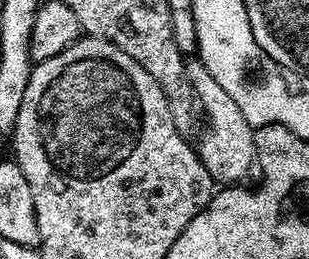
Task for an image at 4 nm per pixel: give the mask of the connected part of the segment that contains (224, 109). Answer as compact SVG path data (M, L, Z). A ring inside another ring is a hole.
M200 60L187 61L186 71L188 80L192 80L192 88L196 88L196 96L202 105L205 122L204 129L196 142L198 158L204 164L204 168L208 168L215 183L241 183L242 177L250 169L253 171L256 166L255 127L250 126L248 120L244 120L244 112L240 112L240 108L232 101L232 96L228 96L228 92L224 92L223 86L213 78L212 72L208 72L208 68L204 68L204 64Z

